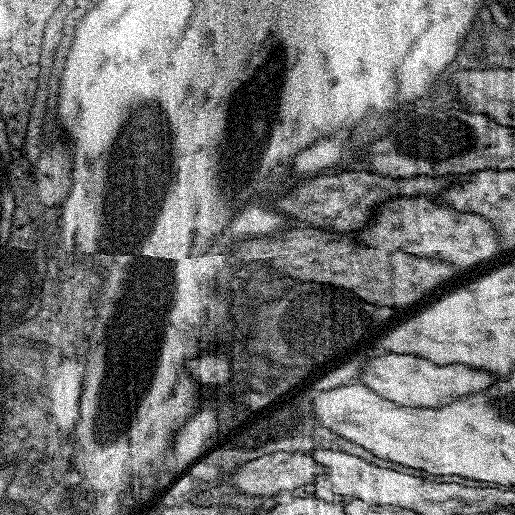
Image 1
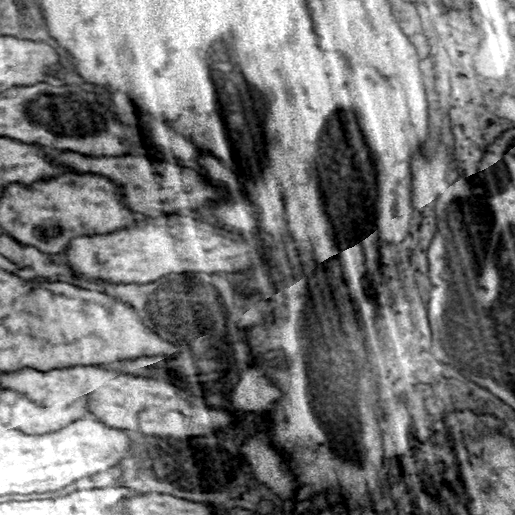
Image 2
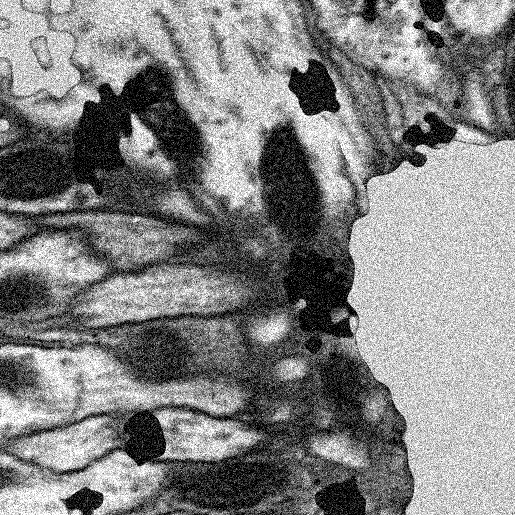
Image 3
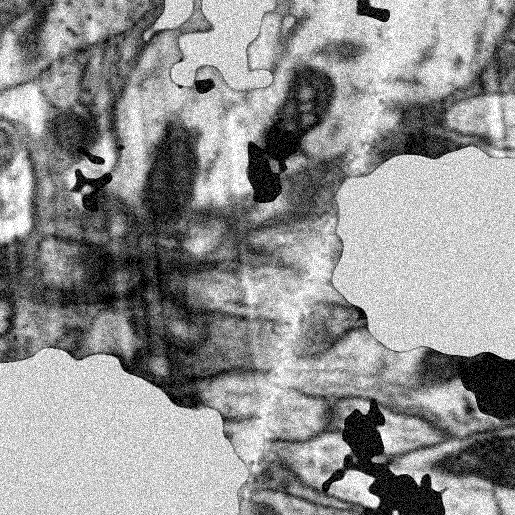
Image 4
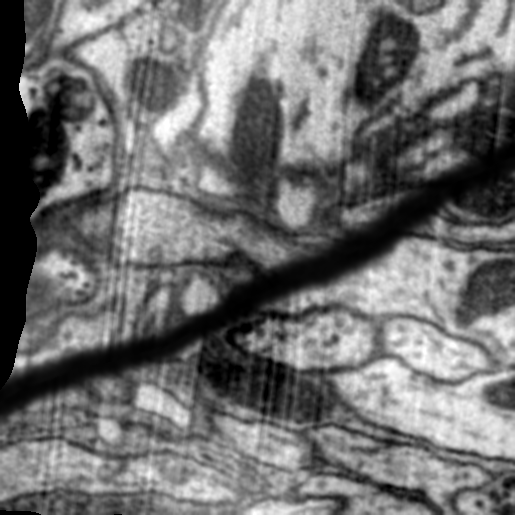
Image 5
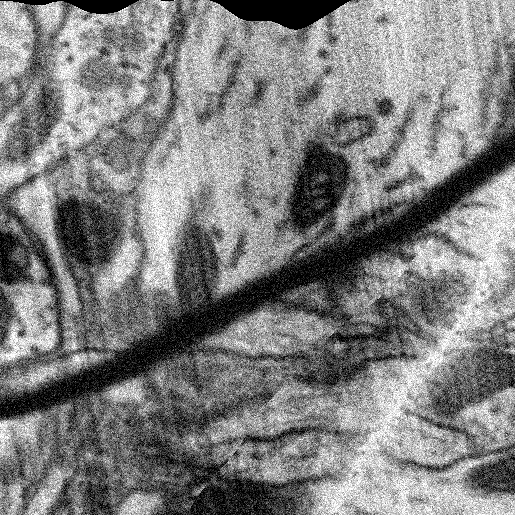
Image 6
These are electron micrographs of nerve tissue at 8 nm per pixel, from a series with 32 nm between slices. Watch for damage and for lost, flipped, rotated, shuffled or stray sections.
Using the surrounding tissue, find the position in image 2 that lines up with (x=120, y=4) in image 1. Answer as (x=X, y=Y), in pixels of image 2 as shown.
(x=380, y=24)

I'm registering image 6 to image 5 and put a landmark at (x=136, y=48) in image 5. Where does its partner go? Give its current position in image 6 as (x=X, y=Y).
(x=63, y=192)

